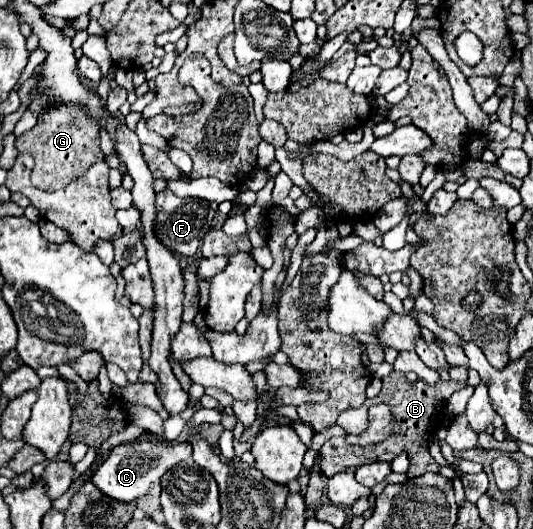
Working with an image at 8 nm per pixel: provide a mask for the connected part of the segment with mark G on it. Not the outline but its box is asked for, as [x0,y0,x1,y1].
[16,104,104,190]

